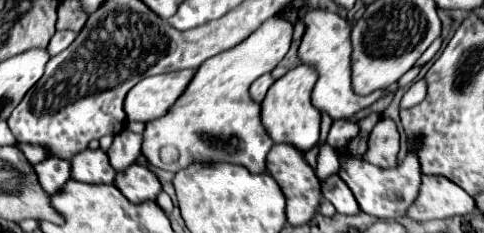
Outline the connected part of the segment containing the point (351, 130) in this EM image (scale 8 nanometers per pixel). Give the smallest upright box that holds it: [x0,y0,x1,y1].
[327,119,359,147]

